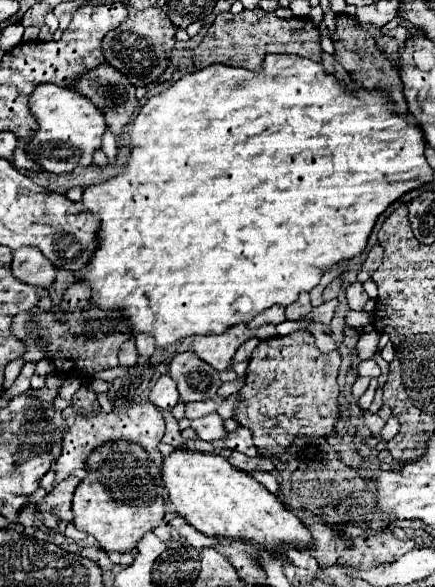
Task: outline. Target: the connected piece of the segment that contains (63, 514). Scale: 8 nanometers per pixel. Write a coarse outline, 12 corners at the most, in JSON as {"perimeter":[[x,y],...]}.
{"perimeter":[[78,477],[60,481],[38,509],[72,521],[72,495]]}

